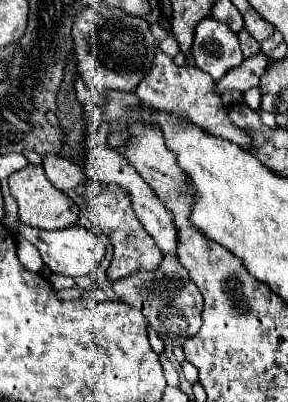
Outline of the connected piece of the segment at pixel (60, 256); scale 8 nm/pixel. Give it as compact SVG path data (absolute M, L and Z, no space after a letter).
M18 223L16 231L22 237L26 237L32 245L36 245L36 249L40 251L40 255L44 259L44 265L54 273L62 273L62 275L70 275L70 277L90 275L98 267L98 263L104 259L102 241L90 229L86 229L84 225L46 231L46 229L36 229L36 227L28 227L24 223Z

